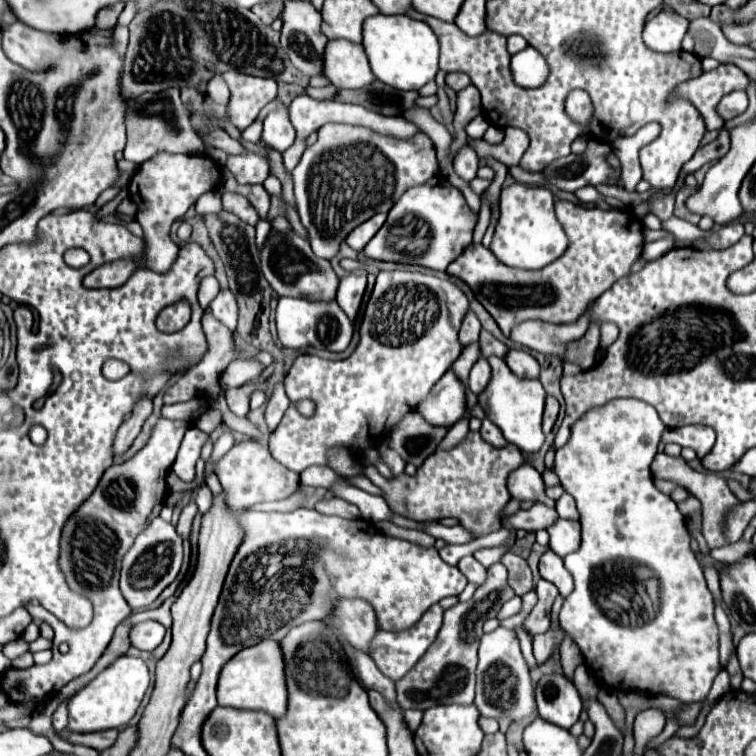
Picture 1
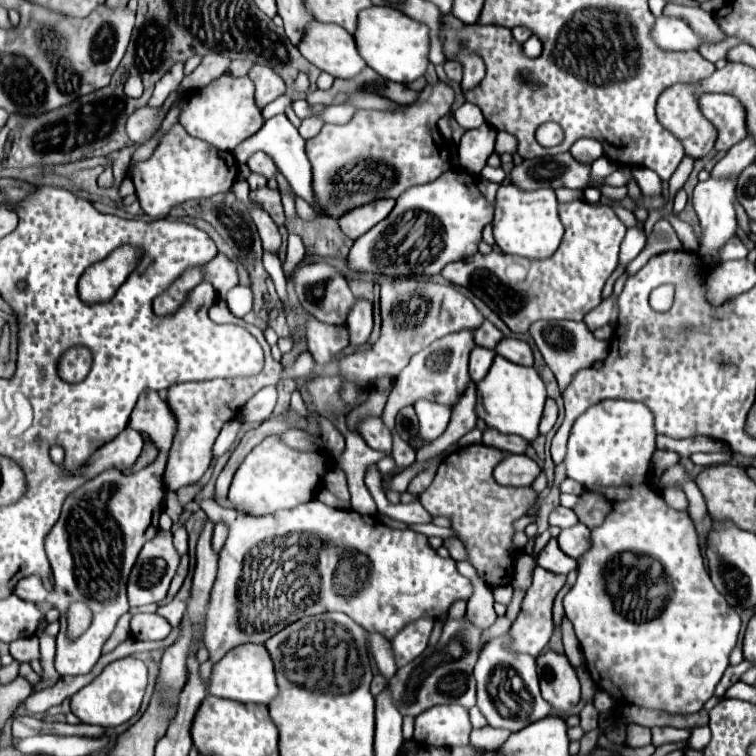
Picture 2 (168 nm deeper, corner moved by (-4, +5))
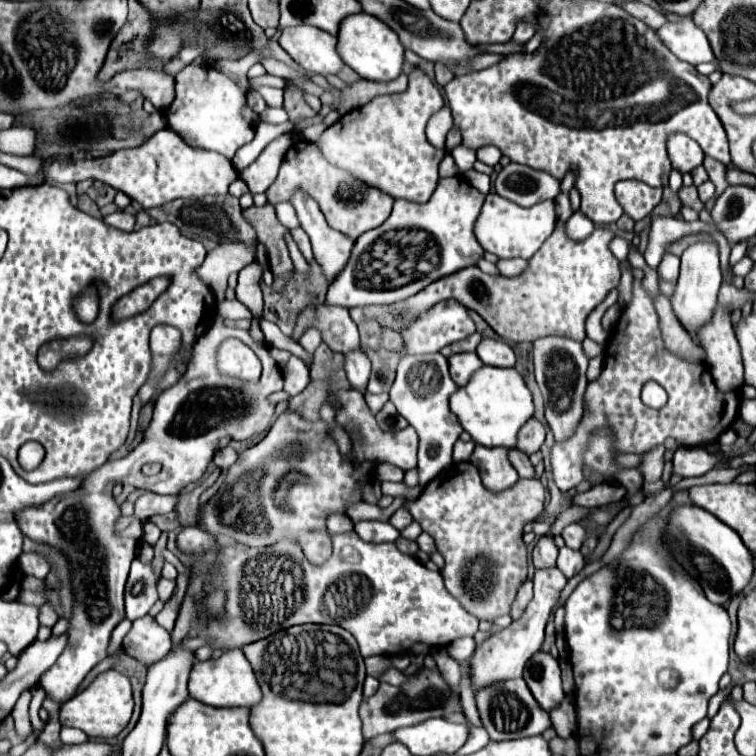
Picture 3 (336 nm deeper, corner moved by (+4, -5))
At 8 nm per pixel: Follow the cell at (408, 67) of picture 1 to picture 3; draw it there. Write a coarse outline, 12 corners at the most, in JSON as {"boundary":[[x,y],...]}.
{"boundary":[[381,19],[341,21],[337,53],[369,81],[401,73],[405,47]]}

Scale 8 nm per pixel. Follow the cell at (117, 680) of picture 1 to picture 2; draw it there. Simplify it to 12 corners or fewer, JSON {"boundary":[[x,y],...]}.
{"boundary":[[109,663],[71,697],[81,723],[117,727],[141,707],[147,665]]}

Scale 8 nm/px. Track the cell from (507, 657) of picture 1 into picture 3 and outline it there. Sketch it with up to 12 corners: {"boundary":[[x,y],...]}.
{"boundary":[[523,679],[477,691],[493,741],[551,727]]}

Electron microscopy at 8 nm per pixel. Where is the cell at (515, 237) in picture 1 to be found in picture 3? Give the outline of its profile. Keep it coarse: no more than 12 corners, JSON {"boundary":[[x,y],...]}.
{"boundary":[[489,193],[475,221],[499,259],[531,259],[553,233],[553,201],[523,209]]}

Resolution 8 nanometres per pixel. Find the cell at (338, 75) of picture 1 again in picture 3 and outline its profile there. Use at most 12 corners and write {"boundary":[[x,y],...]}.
{"boundary":[[285,27],[279,45],[307,73],[339,73],[337,37]]}

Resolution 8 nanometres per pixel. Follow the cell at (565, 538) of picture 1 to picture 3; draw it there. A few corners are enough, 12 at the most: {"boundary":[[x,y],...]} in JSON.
{"boundary":[[559,549],[557,567],[571,579],[585,565],[581,551]]}

